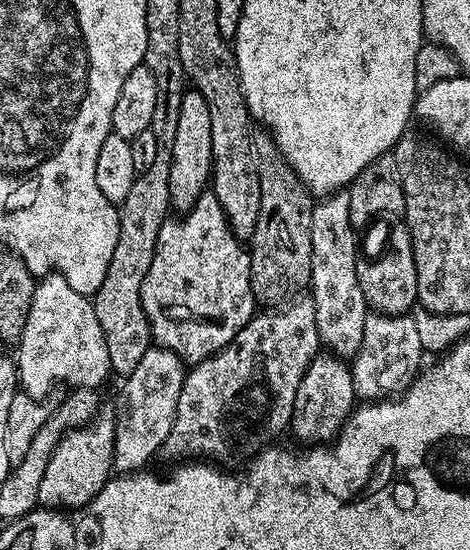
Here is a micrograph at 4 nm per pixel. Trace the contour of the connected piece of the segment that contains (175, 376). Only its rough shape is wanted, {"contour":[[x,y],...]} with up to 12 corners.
{"contour":[[151,346],[121,381],[114,472],[143,471],[172,430],[187,365]]}

